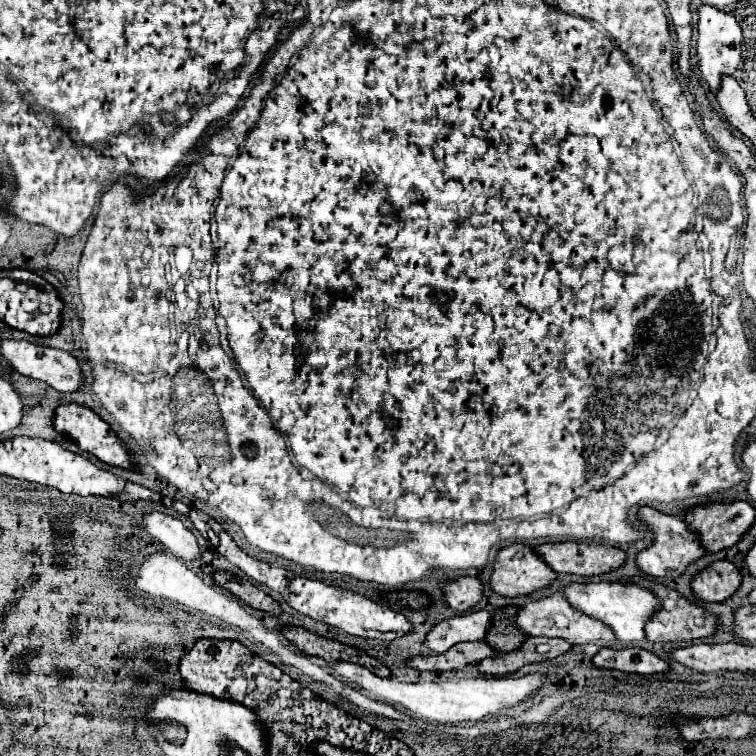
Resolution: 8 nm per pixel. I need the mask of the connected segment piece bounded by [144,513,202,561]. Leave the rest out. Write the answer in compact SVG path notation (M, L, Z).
M148 513L144 515L146 531L158 539L170 553L186 559L196 561L202 557L200 545L196 535L176 517L168 517L164 513Z

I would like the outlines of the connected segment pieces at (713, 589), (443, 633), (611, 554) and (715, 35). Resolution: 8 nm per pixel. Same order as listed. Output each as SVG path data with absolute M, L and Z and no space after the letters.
M716 561L694 577L692 589L702 601L724 601L732 597L742 583L740 569L730 561Z
M472 611L468 615L446 619L432 627L426 637L426 647L434 653L444 653L462 641L482 641L492 625L488 611Z
M544 543L536 547L536 551L556 573L576 573L584 577L610 573L626 561L622 549L598 543Z
M702 5L698 9L698 43L696 43L698 61L700 61L702 77L710 85L712 93L718 91L722 77L734 75L740 55L742 55L740 45L742 45L742 29L730 13L724 13L710 5Z

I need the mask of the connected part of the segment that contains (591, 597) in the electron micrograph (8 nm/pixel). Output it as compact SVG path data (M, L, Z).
M618 581L618 583L588 583L588 585L574 583L574 585L566 587L564 593L572 607L610 625L616 639L622 643L634 643L634 641L646 639L644 627L646 627L648 619L660 607L660 599L652 597L646 587L640 587L634 583L622 583L622 581Z

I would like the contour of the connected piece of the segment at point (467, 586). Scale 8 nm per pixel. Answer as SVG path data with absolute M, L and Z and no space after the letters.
M462 577L450 585L444 585L446 603L456 611L468 611L482 599L482 583L476 577Z

